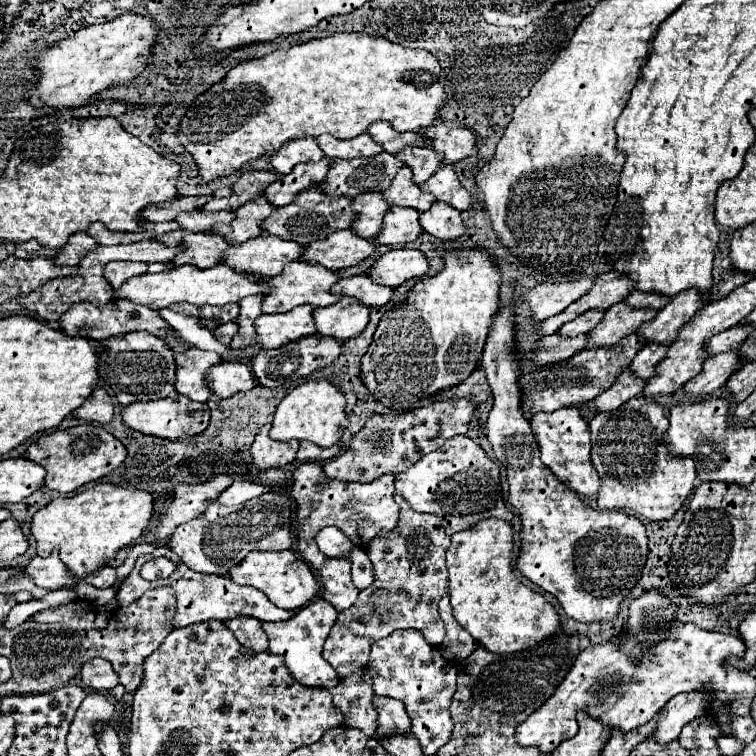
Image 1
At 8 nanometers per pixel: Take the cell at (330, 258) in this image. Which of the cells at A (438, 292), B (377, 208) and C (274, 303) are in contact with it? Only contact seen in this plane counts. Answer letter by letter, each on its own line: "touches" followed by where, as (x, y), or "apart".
A: apart
B: touches (359, 235)
C: touches (318, 264)

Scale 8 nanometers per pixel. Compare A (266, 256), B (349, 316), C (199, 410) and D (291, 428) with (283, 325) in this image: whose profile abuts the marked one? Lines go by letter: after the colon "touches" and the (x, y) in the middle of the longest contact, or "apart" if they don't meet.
A: apart
B: touches (313, 321)
C: apart
D: apart

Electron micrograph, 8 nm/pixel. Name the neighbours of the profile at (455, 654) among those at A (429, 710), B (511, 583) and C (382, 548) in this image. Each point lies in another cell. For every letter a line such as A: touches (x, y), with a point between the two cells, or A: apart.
A: touches (443, 656)
B: touches (459, 623)
C: touches (441, 619)

